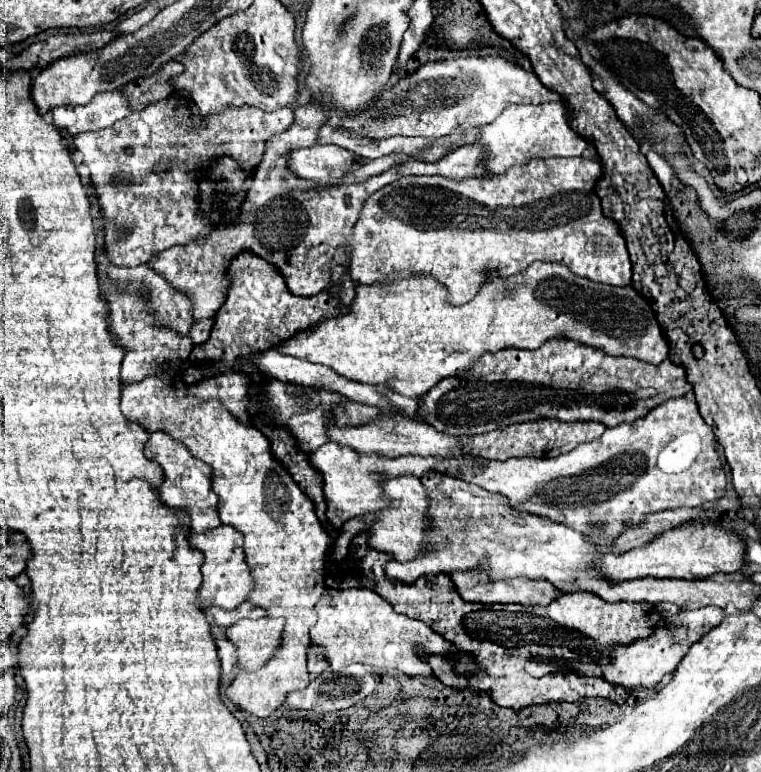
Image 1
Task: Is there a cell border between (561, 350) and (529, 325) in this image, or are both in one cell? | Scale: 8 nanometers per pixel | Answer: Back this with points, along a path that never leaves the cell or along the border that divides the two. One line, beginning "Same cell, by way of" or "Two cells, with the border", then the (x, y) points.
Two cells, with the border (499, 351), (509, 348), (536, 350), (542, 347), (544, 343), (554, 339), (577, 341), (601, 351)

